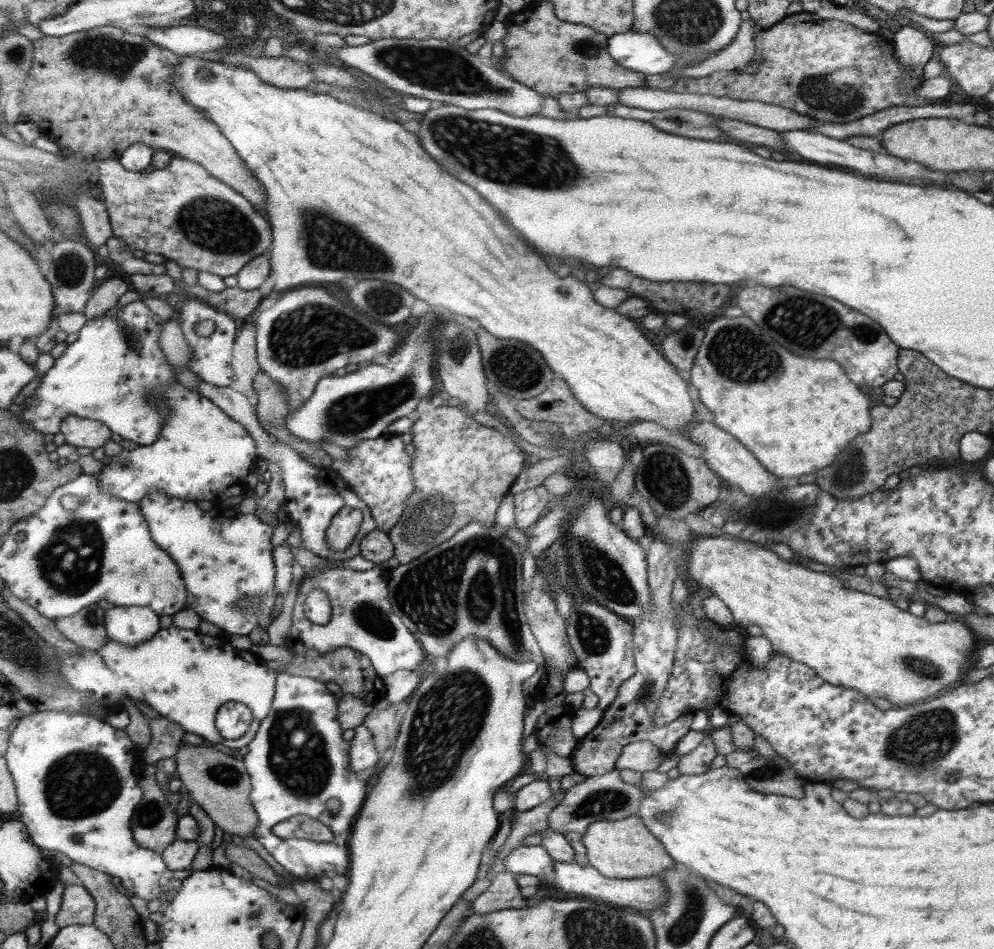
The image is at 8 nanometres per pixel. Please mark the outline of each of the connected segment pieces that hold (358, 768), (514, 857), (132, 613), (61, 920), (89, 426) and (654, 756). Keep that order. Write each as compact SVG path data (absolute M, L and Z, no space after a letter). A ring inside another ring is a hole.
M359 724L354 730L355 735L349 742L349 765L354 772L362 772L376 766L381 755L376 750L371 730L363 724Z
M522 845L515 848L508 854L505 860L505 870L514 876L518 874L534 874L534 876L542 876L542 874L553 874L554 861L548 854L548 851L542 846L526 846Z
M114 606L105 612L108 639L130 648L149 641L160 629L160 615L147 606Z
M76 884L64 886L60 911L56 914L59 928L71 924L92 925L94 921L95 902L82 886Z
M76 416L65 418L60 426L60 433L64 435L66 443L92 449L111 441L113 434L102 422Z
M636 741L624 746L616 761L618 770L636 770L636 772L656 771L666 758L651 742Z

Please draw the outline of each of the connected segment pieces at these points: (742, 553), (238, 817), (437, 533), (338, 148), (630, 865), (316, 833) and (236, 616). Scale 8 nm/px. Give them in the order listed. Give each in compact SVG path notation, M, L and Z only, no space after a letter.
M696 535L693 536L690 544L685 547L685 551L686 555L683 563L689 566L687 568L688 576L696 580L701 587L714 592L713 595L724 602L733 614L733 618L740 630L744 631L749 624L760 626L762 632L766 634L766 638L770 640L774 651L781 652L785 657L791 658L794 662L799 662L813 668L820 678L825 682L832 683L832 686L847 686L848 688L860 691L867 697L886 698L888 702L898 704L902 708L902 706L914 705L915 703L937 696L940 694L940 690L946 692L948 687L954 685L954 682L964 679L965 675L961 673L961 670L970 662L970 656L976 651L977 643L975 641L977 637L959 617L955 617L950 622L930 622L926 620L926 617L910 614L904 604L849 588L830 573L816 572L802 564L785 561L766 546L725 535L720 537Z
M181 741L174 756L176 759L176 785L181 785L189 793L192 802L198 803L205 813L226 834L256 837L255 830L259 822L250 800L252 783L243 761L236 756L227 755L213 747L184 745Z
M459 403L445 404L440 406L440 408L432 410L432 412L426 412L420 415L415 414L415 418L414 426L412 426L411 430L412 444L415 446L414 456L411 457L413 461L412 477L413 482L415 482L415 491L412 492L411 497L408 497L402 516L400 516L399 521L395 524L394 530L386 535L390 537L390 541L392 541L394 547L393 557L398 560L400 565L406 564L414 560L414 558L419 558L419 556L422 556L422 553L425 553L427 550L447 542L458 530L464 529L464 526L467 526L469 522L481 522L483 524L482 526L496 526L494 519L497 518L496 510L498 510L498 505L502 502L504 495L509 494L510 486L514 484L514 480L516 480L528 465L526 453L524 453L510 437L505 438L497 430L478 424L470 413Z
M196 55L192 57L178 58L177 62L175 62L173 66L173 83L175 84L177 91L182 93L182 96L186 101L198 109L208 111L208 118L210 118L210 120L221 130L221 133L231 142L231 145L236 149L238 156L242 161L245 162L249 172L253 174L253 177L257 178L257 181L261 184L261 187L264 187L264 194L266 194L267 197L267 200L264 200L264 210L266 210L265 215L272 229L273 240L271 251L269 252L271 266L270 274L274 276L274 287L272 291L276 291L277 293L290 291L294 288L300 288L303 283L306 282L340 282L340 280L344 280L344 278L348 278L348 276L352 276L352 278L358 278L358 280L364 280L364 278L370 278L370 280L372 280L372 278L378 278L378 280L384 280L384 282L393 282L394 284L400 285L409 293L412 293L416 298L424 300L424 302L429 304L434 309L441 309L445 312L449 311L454 314L466 316L472 320L477 320L481 324L482 328L485 328L492 336L495 336L496 338L520 340L520 342L526 342L526 344L533 346L544 357L547 365L555 372L555 374L559 374L567 382L570 390L572 393L574 393L574 397L578 399L578 401L582 404L582 407L586 408L590 413L592 413L592 415L596 415L596 417L601 417L602 419L606 420L606 422L614 421L615 423L625 422L626 424L635 424L642 421L652 421L662 426L662 428L668 430L670 434L682 433L682 431L684 431L688 425L692 425L692 423L695 422L694 417L696 416L696 408L694 408L694 402L692 402L690 394L686 389L688 383L686 383L677 373L678 369L671 362L668 362L668 359L665 359L663 354L660 354L658 350L654 349L654 346L650 343L648 335L645 335L645 332L643 331L639 321L628 318L623 314L618 314L618 311L606 308L599 302L596 302L596 299L593 297L593 286L589 284L582 284L580 280L576 280L576 278L572 278L572 276L568 276L568 278L558 278L556 273L551 268L548 268L548 265L546 265L544 260L542 260L542 258L540 258L536 252L532 252L532 250L526 246L526 242L524 242L524 240L520 240L520 238L518 238L518 232L516 232L516 230L512 230L512 228L510 228L510 226L508 226L508 224L502 220L502 216L500 216L500 214L498 214L498 212L496 212L496 210L494 210L494 208L492 208L492 206L490 206L490 204L488 204L484 198L480 198L480 194L478 194L476 190L472 190L472 186L468 186L468 184L464 184L464 182L456 180L454 176L450 176L448 172L444 172L444 170L442 170L442 168L440 168L440 166L438 166L438 164L436 164L436 162L434 162L434 160L432 160L432 158L430 158L430 156L424 152L424 150L422 150L422 146L420 146L420 142L418 142L416 134L412 136L412 132L404 130L404 128L400 126L399 121L395 120L395 118L391 116L381 116L375 111L370 111L368 109L364 110L358 106L352 106L351 103L340 102L339 99L334 98L332 95L318 94L316 91L306 90L305 88L278 88L277 86L272 86L271 84L262 82L262 79L249 67L244 65L228 67L218 60L218 56Z
M638 816L622 820L593 822L583 834L582 842L587 850L587 860L605 878L634 879L652 877L677 864L666 852L664 845L646 828Z
M296 814L288 820L278 822L273 826L273 833L280 838L298 838L316 843L330 843L335 840L335 834L328 826L306 814Z
M149 490L139 500L140 512L150 527L152 540L165 550L179 566L184 581L187 597L185 608L194 610L205 620L218 626L225 635L240 634L246 636L260 628L267 628L273 622L275 589L275 562L271 539L275 525L265 523L254 513L236 516L222 516L220 511L212 508L201 510L195 501L182 500L157 490Z

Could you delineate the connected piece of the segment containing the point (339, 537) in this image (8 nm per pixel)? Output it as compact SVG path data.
M350 507L341 508L331 520L326 531L326 544L330 550L346 550L358 536L363 514Z

